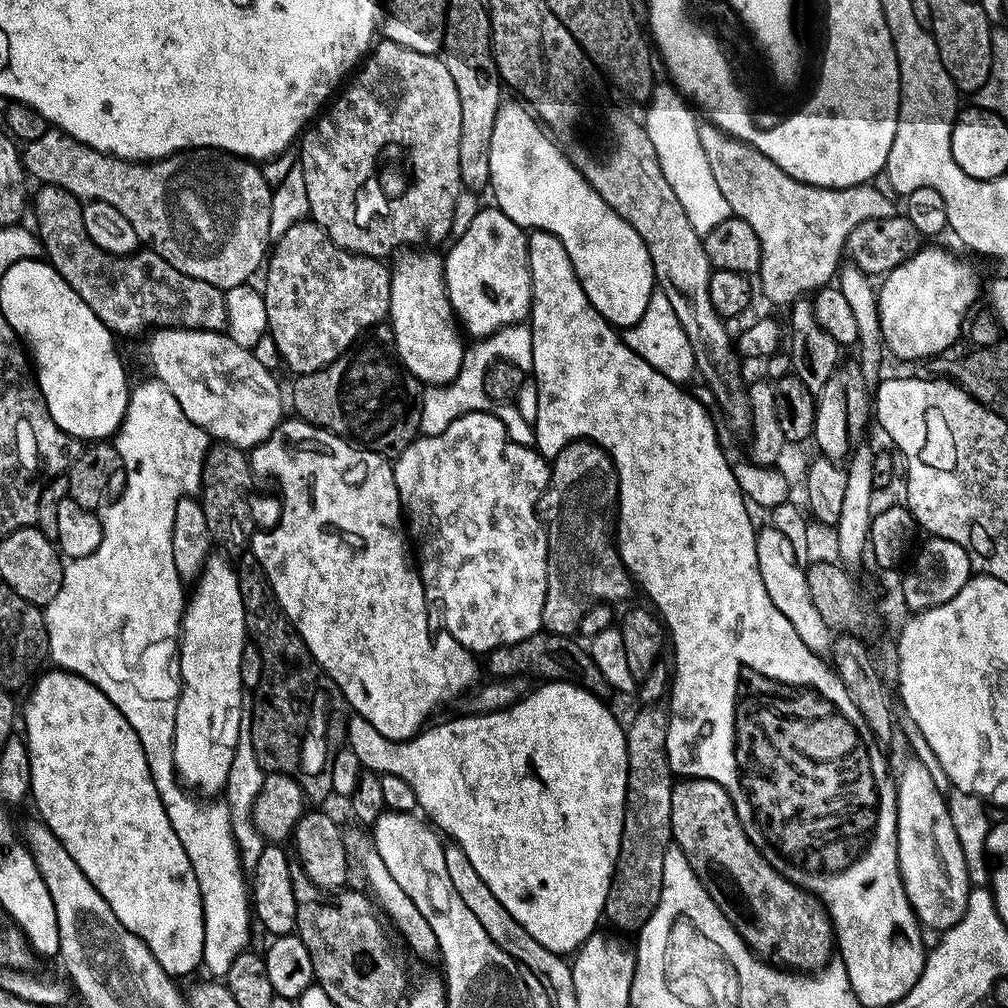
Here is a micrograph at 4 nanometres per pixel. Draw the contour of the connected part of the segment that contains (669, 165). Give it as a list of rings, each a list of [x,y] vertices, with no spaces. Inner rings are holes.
[[[663,83],[653,87],[652,96],[646,102],[648,113],[642,116],[642,123],[646,134],[650,134],[654,154],[658,154],[658,166],[662,166],[666,182],[670,182],[670,190],[674,190],[678,202],[682,202],[682,210],[686,210],[690,226],[703,234],[714,230],[718,222],[726,222],[726,218],[732,215],[730,202],[726,202],[722,190],[718,190],[718,182],[714,182],[714,173],[710,171],[710,162],[706,162],[706,150],[702,150],[702,142],[698,138],[697,113],[671,83]]]

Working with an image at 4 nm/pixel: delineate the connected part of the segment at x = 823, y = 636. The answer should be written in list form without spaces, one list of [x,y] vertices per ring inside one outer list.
[[[766,524],[764,528],[762,526],[757,531],[755,554],[758,557],[758,570],[762,577],[762,584],[766,587],[770,602],[773,602],[774,606],[789,619],[791,626],[810,651],[823,656],[827,655],[832,648],[834,632],[824,622],[822,614],[815,609],[813,599],[810,598],[807,571],[796,562],[792,544],[774,526]]]

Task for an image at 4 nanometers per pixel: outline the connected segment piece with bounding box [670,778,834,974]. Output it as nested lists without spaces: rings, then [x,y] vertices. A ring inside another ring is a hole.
[[[699,778],[677,779],[672,785],[670,805],[670,826],[675,847],[682,850],[686,862],[690,862],[690,870],[694,870],[706,894],[714,898],[714,906],[722,910],[726,922],[734,926],[745,946],[759,959],[797,974],[815,974],[833,959],[832,920],[824,904],[806,889],[790,883],[785,876],[778,874],[778,870],[774,870],[774,866],[770,866],[770,862],[766,862],[754,842],[746,836],[746,830],[738,820],[738,810],[734,810],[734,802],[730,802],[730,794],[726,794],[718,782]]]

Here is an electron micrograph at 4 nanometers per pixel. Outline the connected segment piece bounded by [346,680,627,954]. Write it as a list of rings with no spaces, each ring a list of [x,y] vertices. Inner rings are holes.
[[[553,680],[536,687],[516,703],[511,704],[509,708],[501,708],[499,712],[460,714],[457,720],[444,720],[433,728],[425,727],[409,741],[386,738],[378,734],[378,730],[374,730],[374,726],[370,726],[366,718],[352,714],[346,720],[346,746],[358,758],[361,769],[380,776],[397,776],[412,787],[419,811],[445,837],[448,835],[449,841],[455,842],[462,850],[466,850],[466,858],[470,858],[474,870],[478,870],[478,878],[482,878],[482,882],[490,886],[494,898],[498,898],[498,902],[502,902],[502,906],[506,906],[506,910],[510,910],[510,914],[518,918],[518,922],[526,930],[526,934],[534,938],[534,942],[542,942],[546,950],[572,954],[583,946],[593,932],[597,931],[599,924],[596,923],[599,920],[601,922],[604,916],[607,892],[610,890],[612,875],[615,873],[623,830],[624,800],[627,798],[627,738],[625,729],[616,721],[615,714],[604,705],[605,701],[595,696],[593,692],[588,692],[570,680]]]

